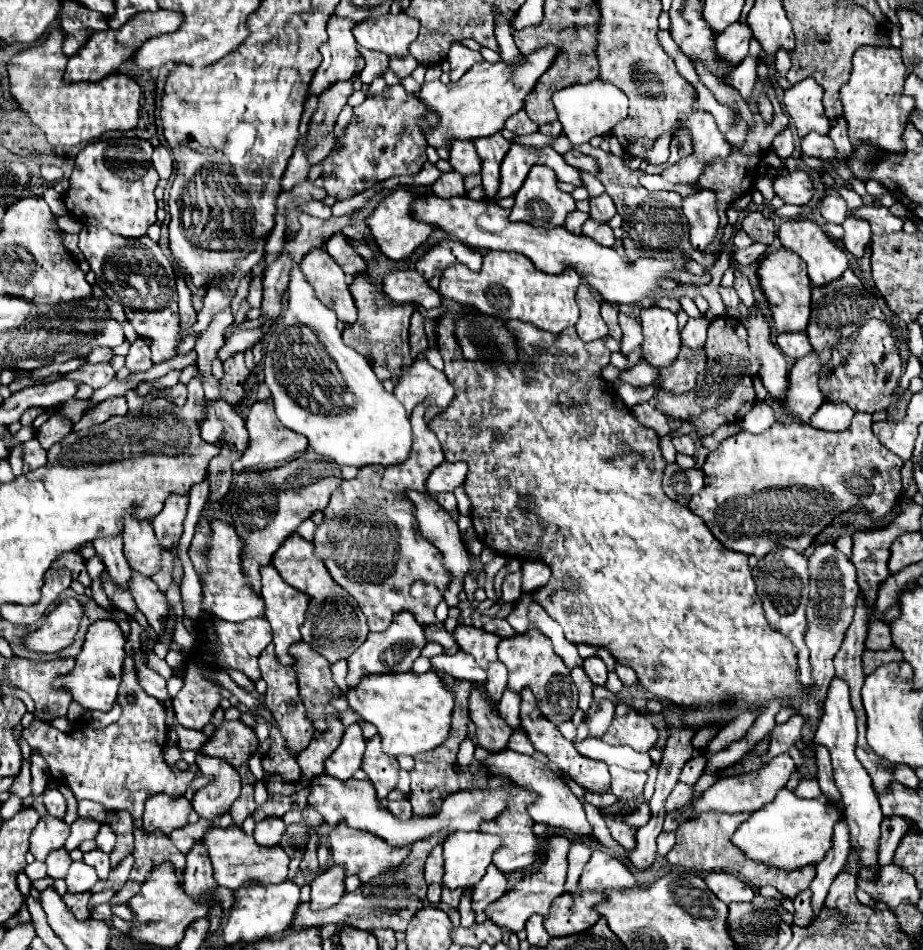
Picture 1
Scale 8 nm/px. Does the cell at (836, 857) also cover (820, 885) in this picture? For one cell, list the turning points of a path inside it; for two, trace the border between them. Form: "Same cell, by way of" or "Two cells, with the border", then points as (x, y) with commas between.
Same cell, by way of (835, 865)

